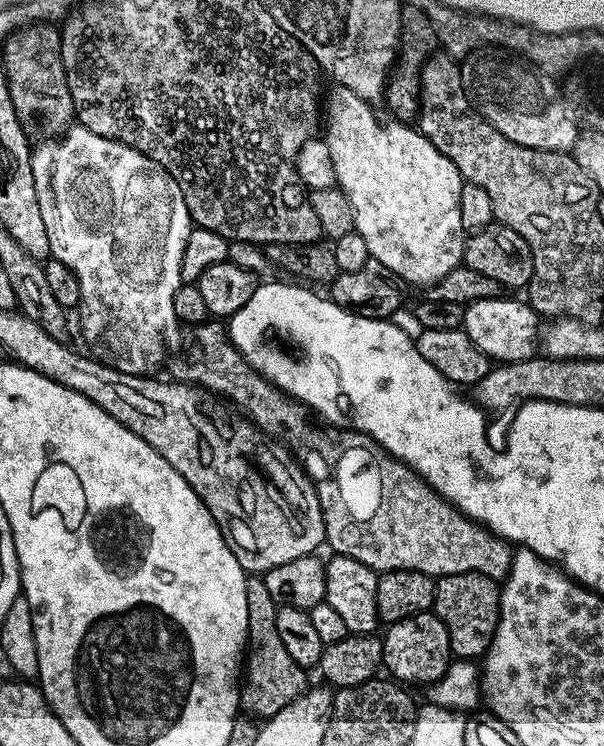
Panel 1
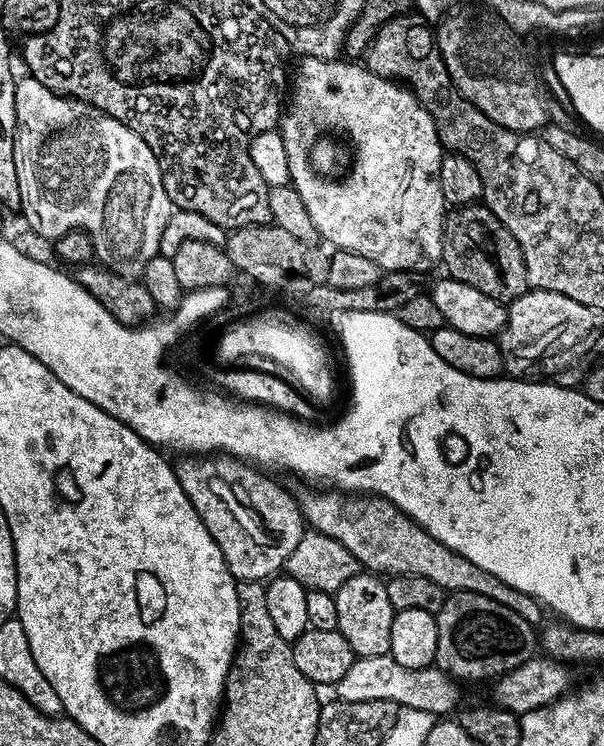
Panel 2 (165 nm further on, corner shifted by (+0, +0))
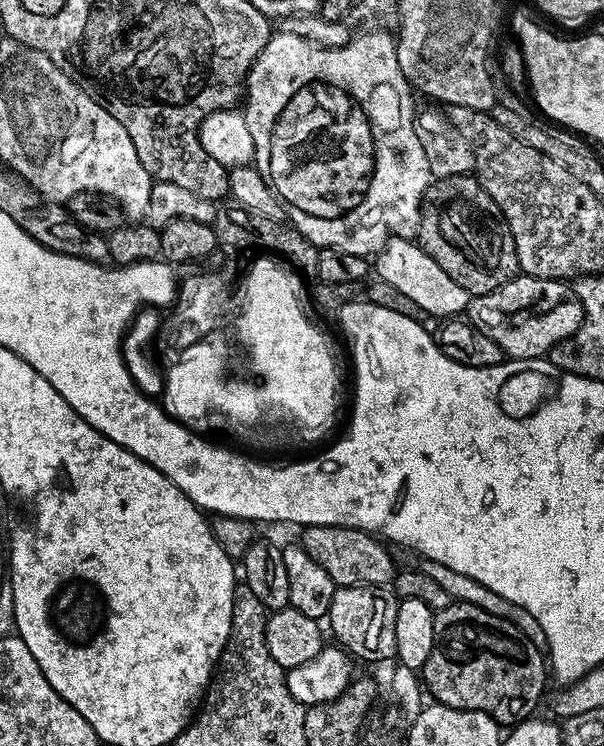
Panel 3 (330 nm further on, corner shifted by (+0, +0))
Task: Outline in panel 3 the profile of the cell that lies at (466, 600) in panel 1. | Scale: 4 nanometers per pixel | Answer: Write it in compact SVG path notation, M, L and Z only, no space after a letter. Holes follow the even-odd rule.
M453 602L439 609L434 615L434 650L423 666L422 675L423 687L427 695L428 692L432 695L431 699L435 703L458 710L481 712L501 726L515 726L535 713L532 711L540 704L544 679L549 679L550 672L546 667L545 657L534 654L533 649L509 620L486 614L486 610L473 604Z

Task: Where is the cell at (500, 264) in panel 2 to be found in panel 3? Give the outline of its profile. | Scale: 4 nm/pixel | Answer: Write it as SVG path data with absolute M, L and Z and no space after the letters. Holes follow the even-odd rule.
M475 175L433 179L422 200L424 205L418 221L418 243L426 254L430 254L430 258L434 258L434 262L438 262L438 266L442 266L442 270L446 270L446 274L450 274L450 278L454 278L454 282L458 282L458 286L462 286L462 290L468 292L469 297L485 296L517 276L520 263L514 250L514 238L508 225L490 207L490 194L486 194Z

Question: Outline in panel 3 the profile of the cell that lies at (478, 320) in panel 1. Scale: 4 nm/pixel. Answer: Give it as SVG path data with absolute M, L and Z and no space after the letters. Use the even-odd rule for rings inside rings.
M389 238L384 247L374 256L374 272L379 279L390 282L401 294L407 294L418 306L422 306L425 314L441 318L456 318L467 309L470 299L468 292L426 254L419 243L412 238Z

